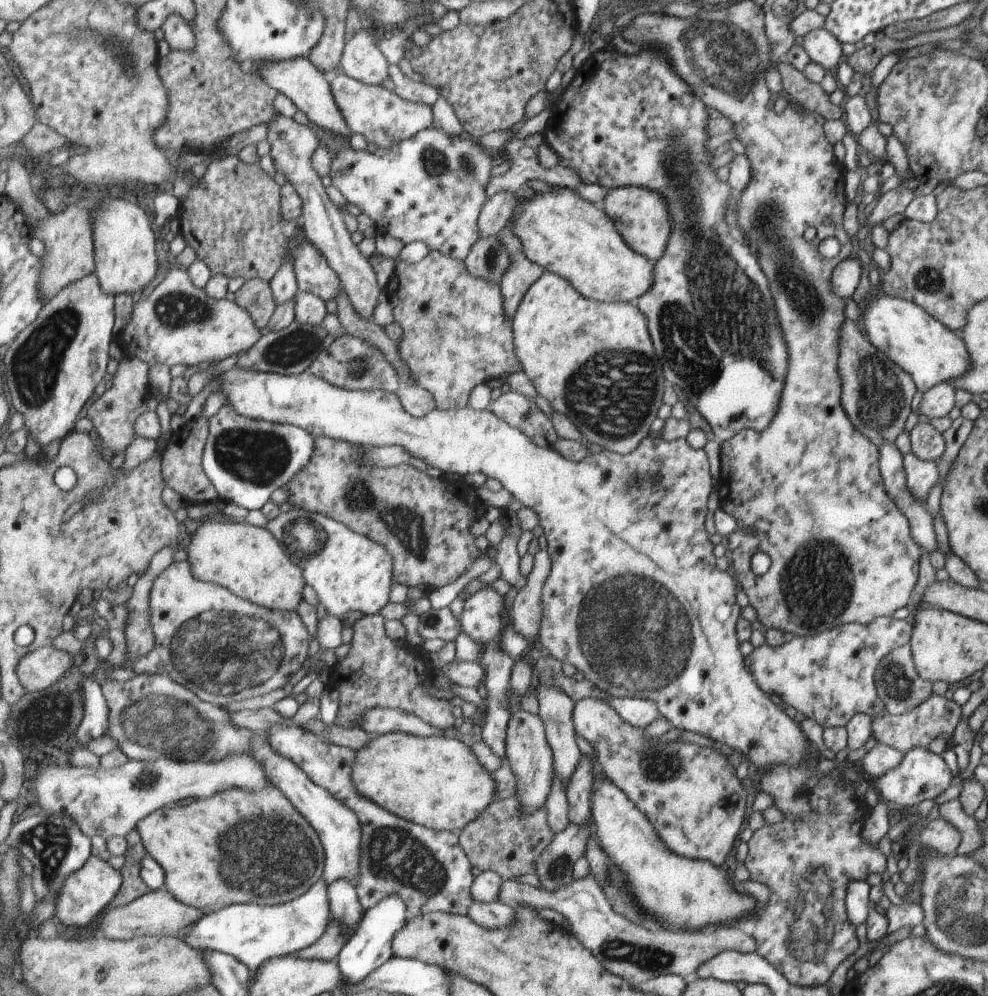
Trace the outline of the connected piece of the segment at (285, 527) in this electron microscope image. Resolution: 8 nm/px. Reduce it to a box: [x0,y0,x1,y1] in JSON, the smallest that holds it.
[265,507,391,619]

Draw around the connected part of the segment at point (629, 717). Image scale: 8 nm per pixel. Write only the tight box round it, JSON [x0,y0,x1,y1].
[601,698,660,728]

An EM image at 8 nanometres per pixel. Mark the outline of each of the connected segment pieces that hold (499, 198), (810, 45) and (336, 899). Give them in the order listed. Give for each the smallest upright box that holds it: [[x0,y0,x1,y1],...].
[[479,192,515,237],[801,28,844,74],[328,880,362,934]]

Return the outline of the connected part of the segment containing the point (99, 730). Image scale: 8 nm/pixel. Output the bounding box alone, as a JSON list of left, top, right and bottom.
[78,677,110,746]

